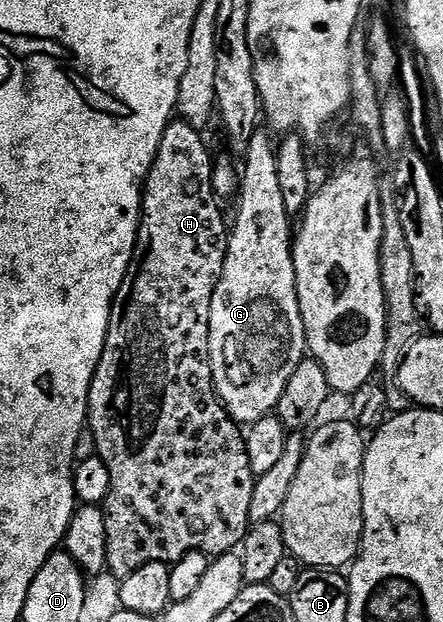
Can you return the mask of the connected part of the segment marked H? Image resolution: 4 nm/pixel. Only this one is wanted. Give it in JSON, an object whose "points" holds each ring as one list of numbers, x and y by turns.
{"points":[[173,119,162,135,158,155,154,159,148,178,144,181,144,203,140,214,140,230,136,240,136,250,132,256,126,279,116,293,112,304,110,323,106,331,106,343,98,367,94,371,94,379,90,383,86,425,92,430,96,440,97,454,105,461,106,468,110,471,109,495,102,504,106,519,107,572,119,579,134,575,134,571,138,571,138,567,142,567,146,563,158,563,159,561,174,563,187,553,201,552,209,555,231,553,244,540,250,528,250,499,258,477,251,471,245,434,242,432,241,426,228,416,228,411,224,408,220,398,217,397,216,387,212,384,210,303,214,299,214,291,220,282,222,267,228,254,230,229,226,221,224,225,224,217,220,214,221,202,212,189,214,157,208,154,208,145,200,133,203,132,190,122]]}

